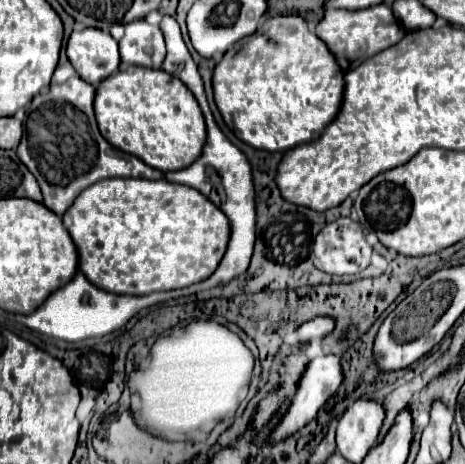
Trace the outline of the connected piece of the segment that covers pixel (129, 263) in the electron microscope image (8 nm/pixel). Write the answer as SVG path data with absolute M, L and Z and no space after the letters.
M100 180L76 198L64 214L64 224L78 248L80 272L94 286L114 294L152 294L202 282L218 268L230 240L228 216L216 204L202 192L168 180Z

